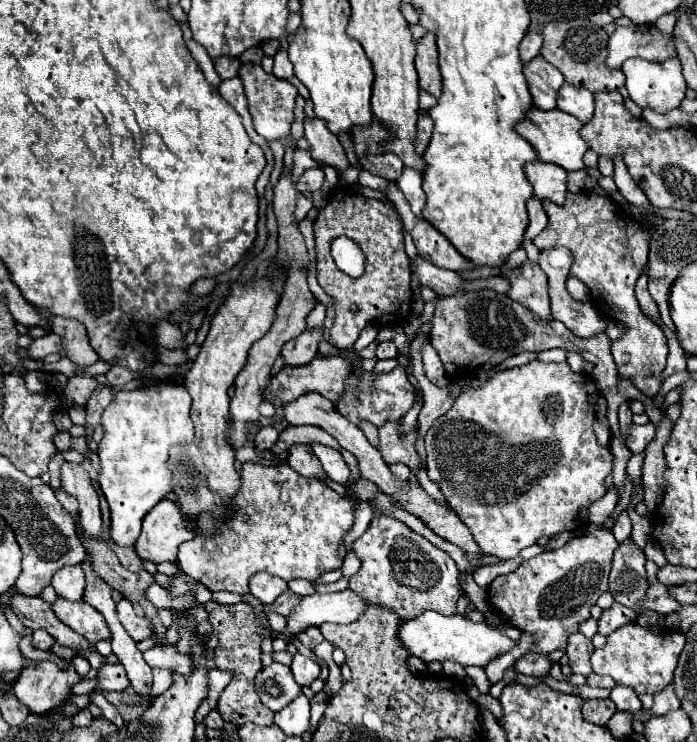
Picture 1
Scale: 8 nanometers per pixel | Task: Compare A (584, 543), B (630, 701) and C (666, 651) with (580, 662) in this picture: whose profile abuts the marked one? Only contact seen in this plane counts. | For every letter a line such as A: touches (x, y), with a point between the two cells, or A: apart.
A: touches (568, 638)
B: apart
C: touches (590, 662)

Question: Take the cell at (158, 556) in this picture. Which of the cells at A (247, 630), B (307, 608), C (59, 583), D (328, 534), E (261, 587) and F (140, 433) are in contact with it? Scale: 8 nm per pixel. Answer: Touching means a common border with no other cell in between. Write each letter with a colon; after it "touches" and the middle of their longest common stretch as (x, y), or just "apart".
A: apart
B: apart
C: apart
D: touches (178, 548)
E: apart
F: touches (142, 520)

